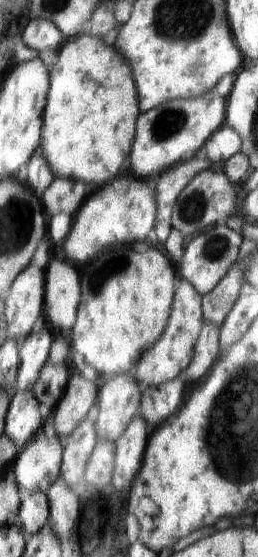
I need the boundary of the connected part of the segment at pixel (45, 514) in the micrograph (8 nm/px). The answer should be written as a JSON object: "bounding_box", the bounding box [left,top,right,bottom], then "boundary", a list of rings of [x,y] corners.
{"bounding_box":[20,492,52,535],"boundary":[[[23,492],[22,510],[20,513],[22,526],[28,535],[37,535],[52,520],[51,502],[49,494]]]}

